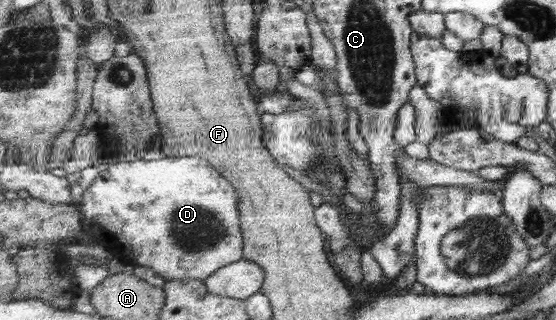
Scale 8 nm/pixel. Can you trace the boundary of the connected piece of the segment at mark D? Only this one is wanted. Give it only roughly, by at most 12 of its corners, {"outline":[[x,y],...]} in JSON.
{"outline":[[204,158],[117,162],[85,231],[129,269],[207,280],[244,253]]}

